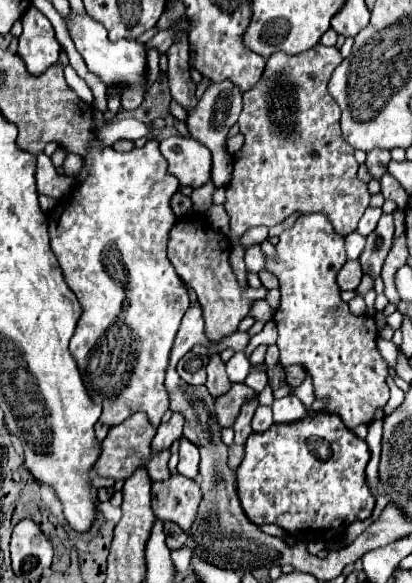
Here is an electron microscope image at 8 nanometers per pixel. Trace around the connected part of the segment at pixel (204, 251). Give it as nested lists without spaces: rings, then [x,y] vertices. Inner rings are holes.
[[[202,218],[180,220],[172,226],[170,242],[168,242],[170,262],[174,264],[178,276],[182,280],[186,280],[186,284],[196,292],[198,304],[202,308],[202,316],[206,322],[204,332],[206,332],[208,340],[212,340],[212,342],[218,342],[224,336],[236,332],[238,322],[242,318],[246,318],[250,304],[258,298],[264,298],[268,292],[266,288],[260,288],[260,290],[250,288],[250,296],[246,296],[246,290],[240,288],[240,284],[236,282],[228,254],[230,254],[228,238],[224,238],[222,234],[212,230]]]

